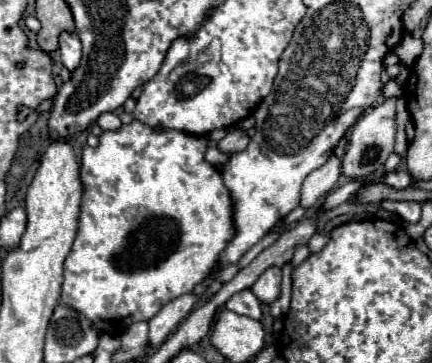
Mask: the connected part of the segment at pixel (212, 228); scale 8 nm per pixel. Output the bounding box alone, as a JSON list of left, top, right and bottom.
[61,120,235,336]

